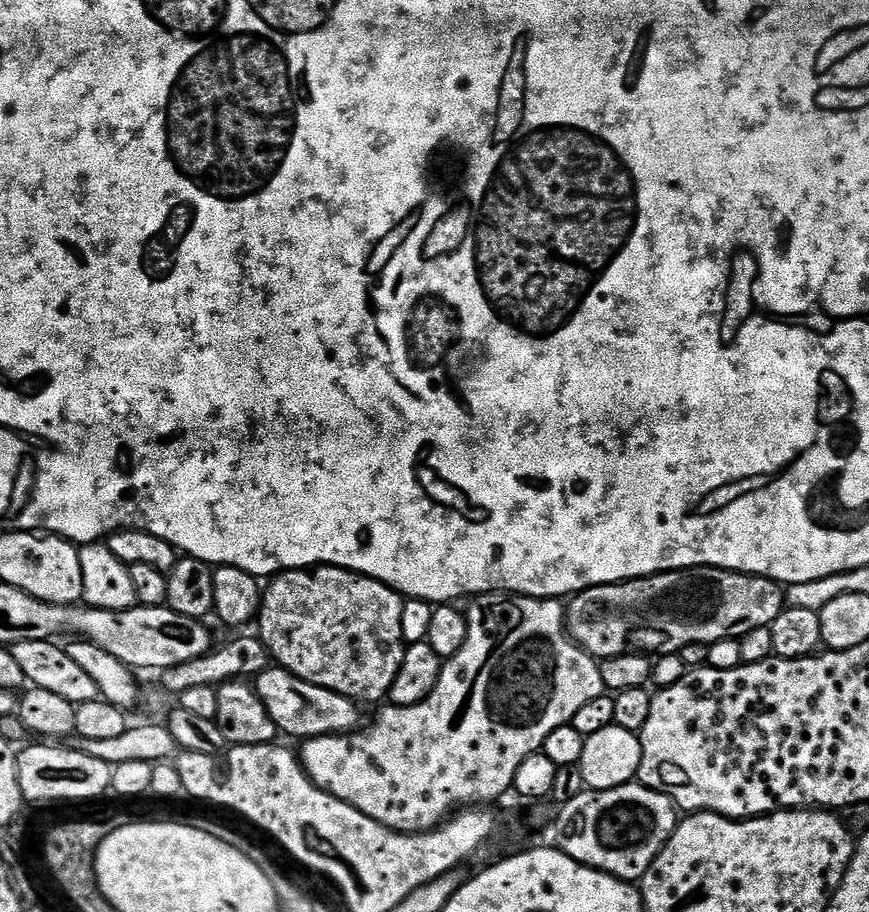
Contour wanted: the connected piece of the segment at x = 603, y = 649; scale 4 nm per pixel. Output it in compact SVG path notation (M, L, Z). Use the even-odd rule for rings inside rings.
M686 568L678 572L659 572L656 576L641 576L639 580L625 580L623 584L603 584L587 588L584 592L577 592L566 604L566 630L575 643L579 644L589 656L595 656L600 660L611 660L614 656L626 656L629 654L680 654L691 644L707 646L719 640L734 640L746 634L750 630L758 630L772 625L774 618L782 614L786 607L786 592L781 585L774 580L768 580L764 576L750 576L743 572L729 572L722 568Z

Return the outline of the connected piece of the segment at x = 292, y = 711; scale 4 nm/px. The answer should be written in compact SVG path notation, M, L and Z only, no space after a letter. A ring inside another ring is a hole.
M269 666L255 677L254 687L270 718L283 735L285 732L288 736L300 736L301 741L306 741L314 736L347 734L361 723L361 709L356 701L346 698L340 692L331 692L322 686L314 686L279 666Z

